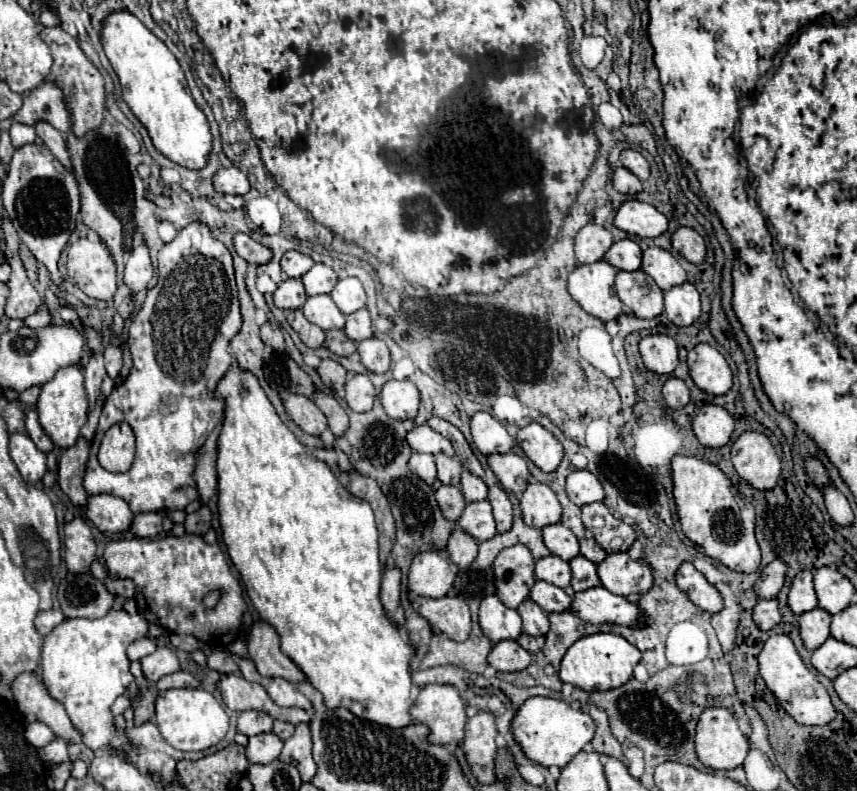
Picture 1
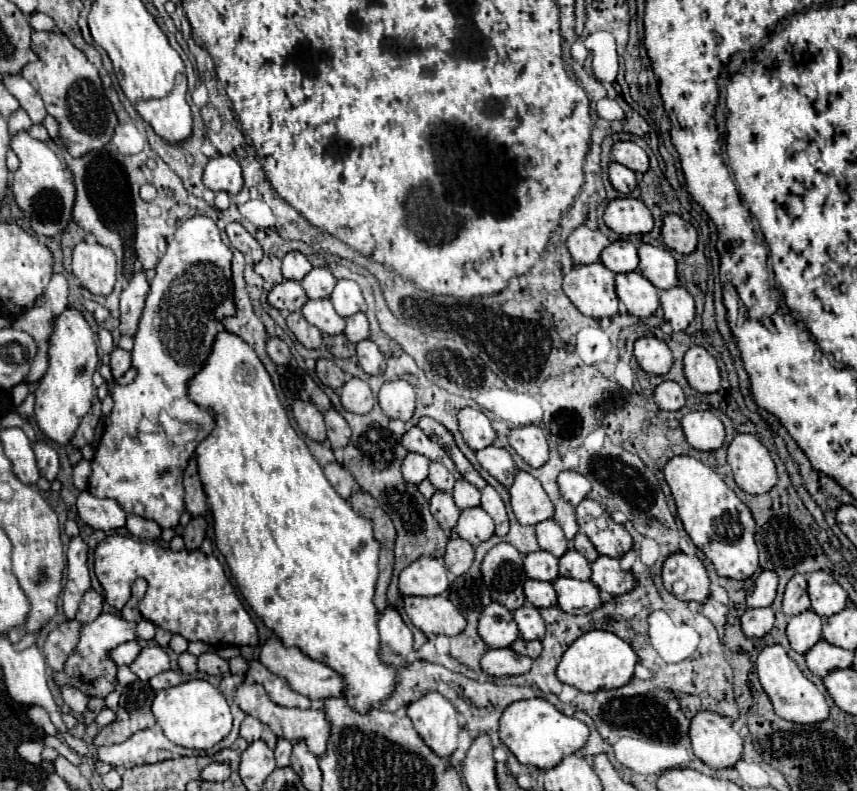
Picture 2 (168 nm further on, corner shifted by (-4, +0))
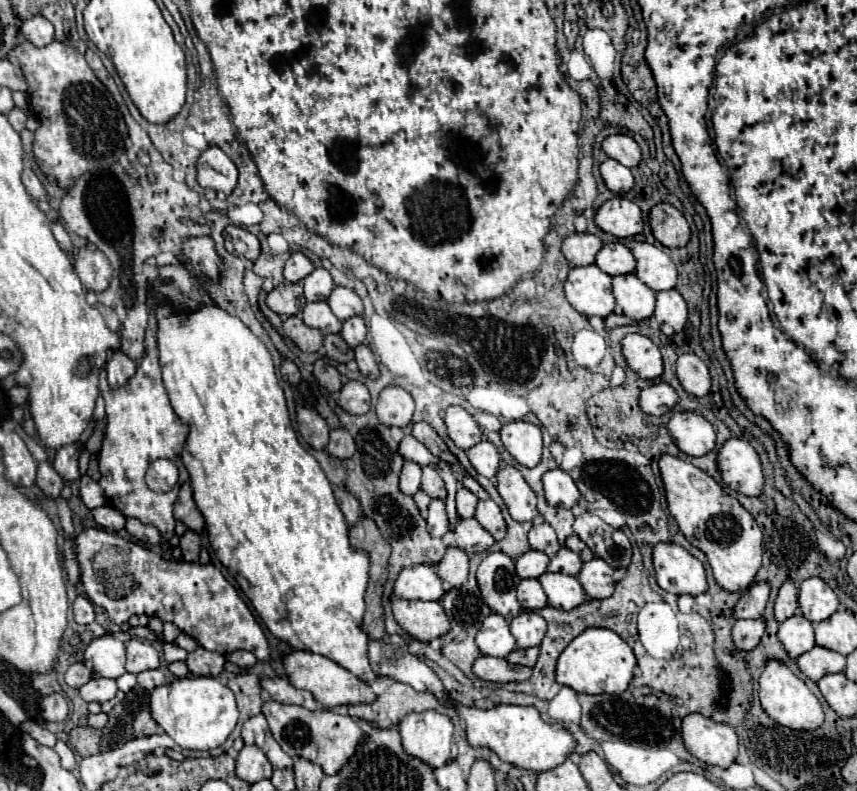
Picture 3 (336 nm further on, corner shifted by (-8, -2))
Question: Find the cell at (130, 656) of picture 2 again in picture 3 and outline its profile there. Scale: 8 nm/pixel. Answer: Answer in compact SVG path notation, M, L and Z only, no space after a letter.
M114 634L94 636L84 648L84 664L92 670L92 678L120 678L126 662L126 646Z

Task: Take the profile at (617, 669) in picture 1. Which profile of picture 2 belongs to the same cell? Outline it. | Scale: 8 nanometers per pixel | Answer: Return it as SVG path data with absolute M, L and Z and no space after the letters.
M592 630L582 634L562 656L558 664L558 680L564 684L570 684L582 692L598 692L602 688L620 688L626 684L632 674L634 666L638 662L636 652L628 642L618 638L612 632L604 630Z

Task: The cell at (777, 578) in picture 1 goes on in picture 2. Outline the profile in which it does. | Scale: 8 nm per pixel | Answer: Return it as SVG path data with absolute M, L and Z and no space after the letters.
M764 570L756 578L746 602L750 608L760 608L760 606L770 606L776 598L776 588L778 588L778 574L774 570Z

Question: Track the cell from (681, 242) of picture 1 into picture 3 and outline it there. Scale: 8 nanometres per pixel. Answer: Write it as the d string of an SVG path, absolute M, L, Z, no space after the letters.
M660 202L650 210L650 228L654 238L666 248L686 246L690 240L690 228L680 210L668 202Z

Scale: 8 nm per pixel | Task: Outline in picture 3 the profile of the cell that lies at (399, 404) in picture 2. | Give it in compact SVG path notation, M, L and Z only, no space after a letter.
M388 386L380 392L376 404L378 420L386 426L408 426L414 414L414 400L412 396L398 386Z

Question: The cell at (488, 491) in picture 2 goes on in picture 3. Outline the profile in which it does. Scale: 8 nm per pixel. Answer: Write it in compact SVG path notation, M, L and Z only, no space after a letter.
M480 500L474 518L480 522L484 530L492 534L492 538L498 542L506 536L506 522L502 518L502 512L494 500Z

